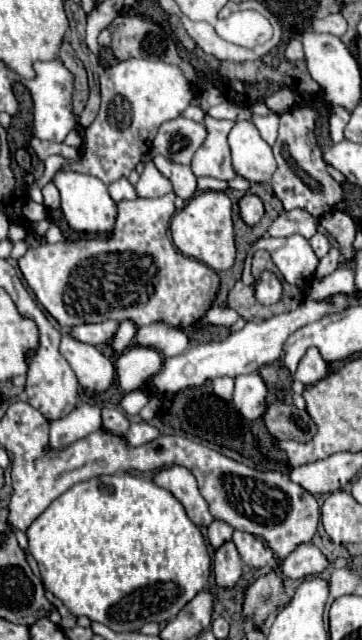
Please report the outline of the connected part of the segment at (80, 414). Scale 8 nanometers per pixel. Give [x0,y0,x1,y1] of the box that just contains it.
[48,404,102,450]

